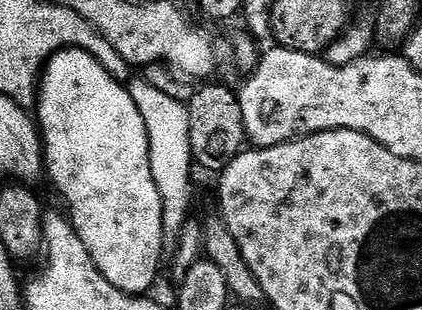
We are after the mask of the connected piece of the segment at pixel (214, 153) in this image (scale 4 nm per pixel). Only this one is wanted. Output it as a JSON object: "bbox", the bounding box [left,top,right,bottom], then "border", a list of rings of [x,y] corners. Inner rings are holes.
{"bbox":[187,82,247,174],"border":[[[207,82],[192,94],[187,104],[189,110],[189,138],[194,163],[208,168],[214,174],[222,173],[231,159],[244,151],[247,131],[241,118],[241,102],[236,89],[223,84]]]}

